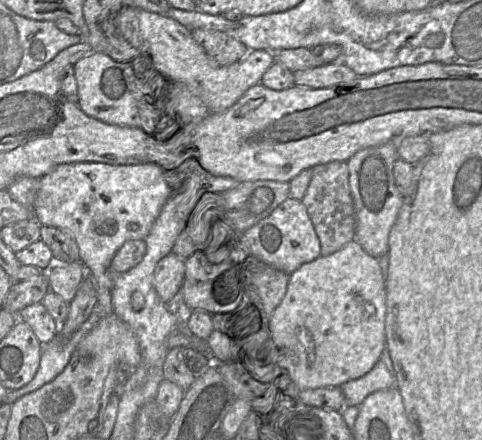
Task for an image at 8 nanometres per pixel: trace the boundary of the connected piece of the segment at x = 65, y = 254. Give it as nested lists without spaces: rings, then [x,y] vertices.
[[[41,225],[40,240],[50,248],[55,262],[80,261],[78,245],[69,232],[57,227]]]

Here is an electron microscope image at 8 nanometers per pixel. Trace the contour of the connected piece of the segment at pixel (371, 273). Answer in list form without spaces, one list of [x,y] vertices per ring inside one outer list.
[[[353,239],[333,254],[319,256],[317,259],[301,265],[296,271],[290,274],[287,292],[269,327],[269,358],[292,377],[297,390],[339,387],[345,382],[364,376],[375,366],[378,360],[380,360],[386,346],[386,310],[386,281],[379,265],[379,259],[368,254],[361,245]]]

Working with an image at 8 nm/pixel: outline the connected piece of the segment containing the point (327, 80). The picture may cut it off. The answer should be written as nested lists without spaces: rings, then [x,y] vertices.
[[[342,54],[332,63],[293,73],[295,85],[311,88],[327,88],[351,82],[358,77],[352,69],[342,63]]]

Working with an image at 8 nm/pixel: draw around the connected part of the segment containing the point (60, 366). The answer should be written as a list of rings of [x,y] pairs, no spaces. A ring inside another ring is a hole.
[[[95,305],[89,318],[70,338],[63,339],[57,335],[51,341],[41,343],[41,359],[34,378],[19,389],[8,390],[6,403],[12,404],[20,397],[39,389],[57,377],[65,369],[78,343],[100,320],[101,317],[98,316]]]

